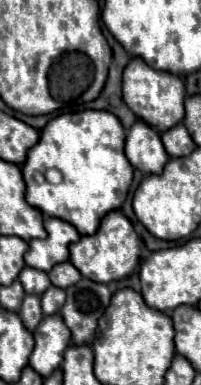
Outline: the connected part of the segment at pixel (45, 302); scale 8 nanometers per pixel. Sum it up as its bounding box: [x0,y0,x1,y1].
[40,287,66,317]

